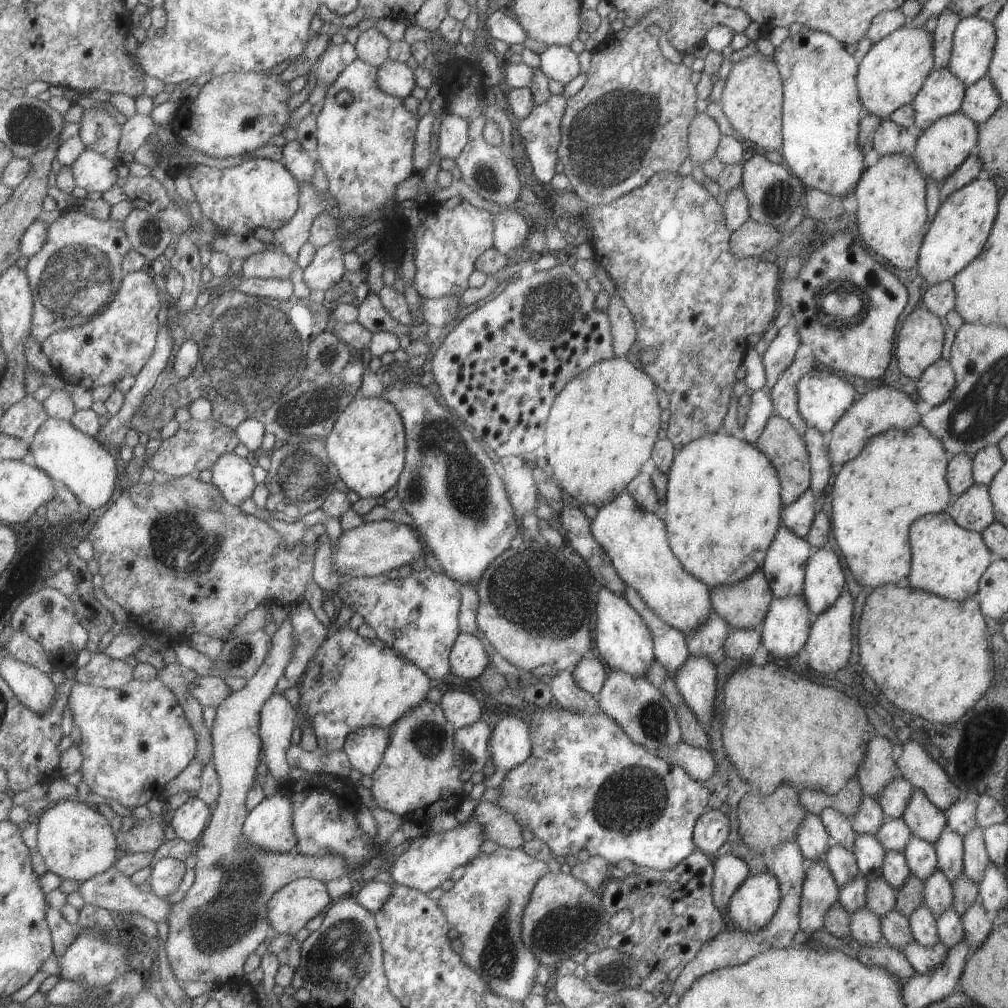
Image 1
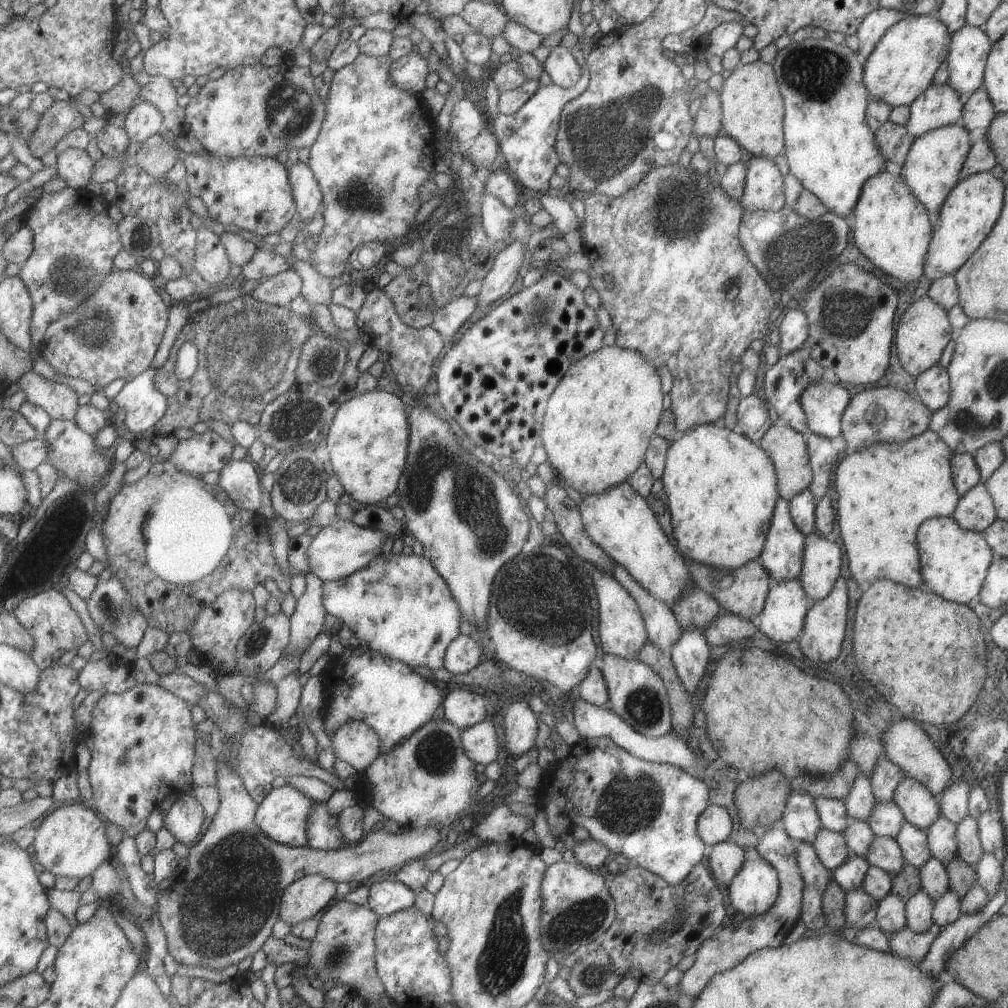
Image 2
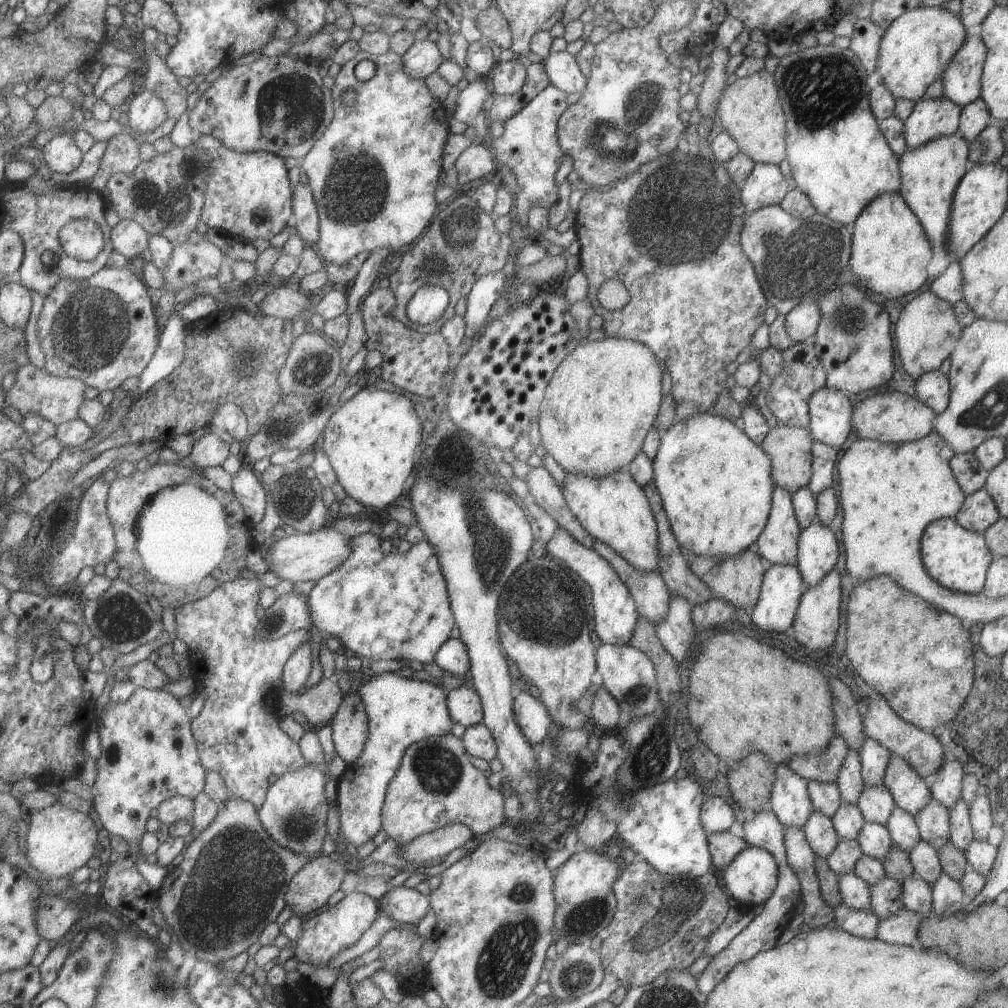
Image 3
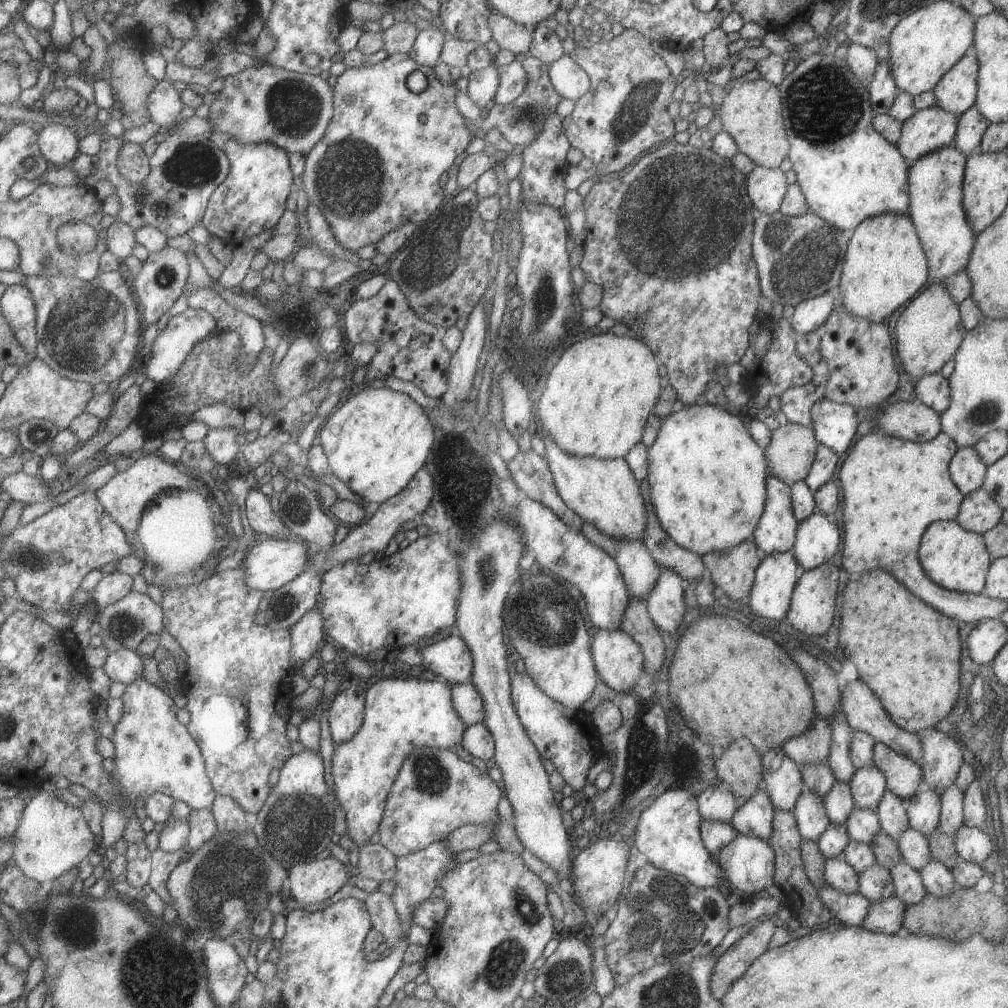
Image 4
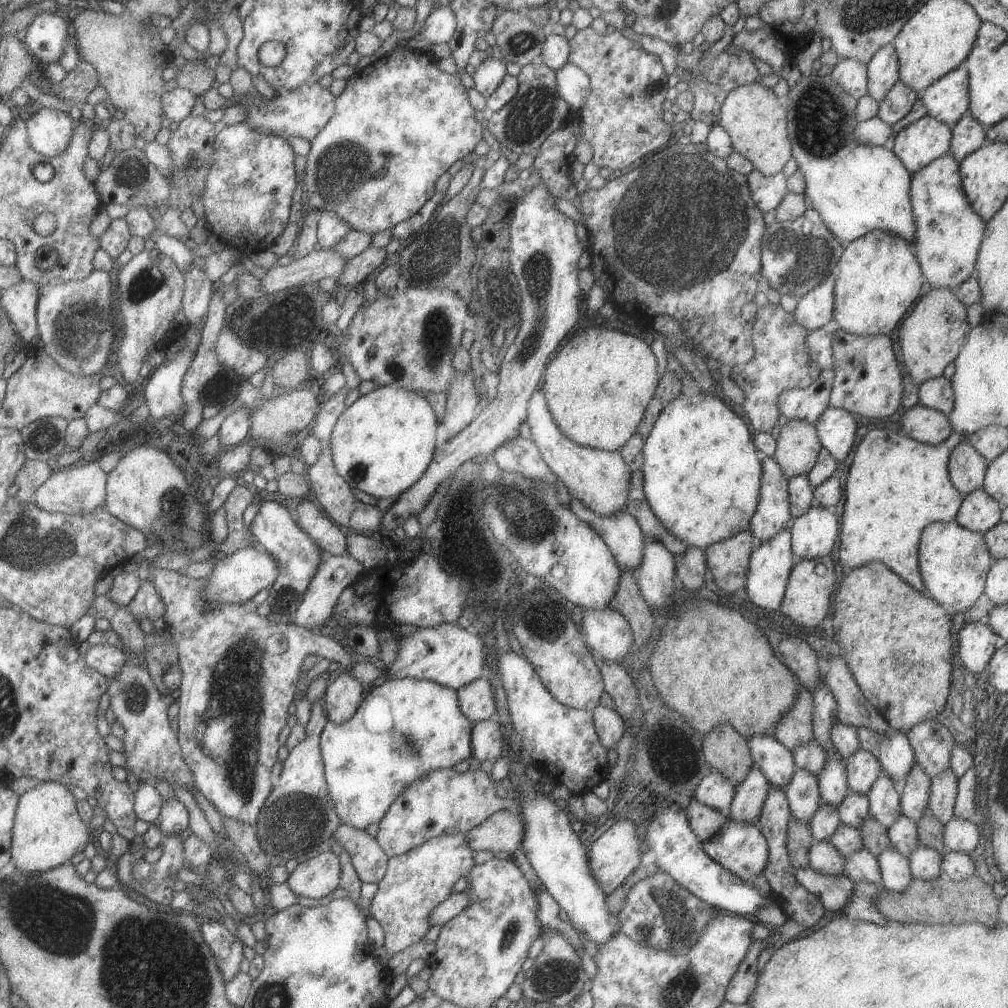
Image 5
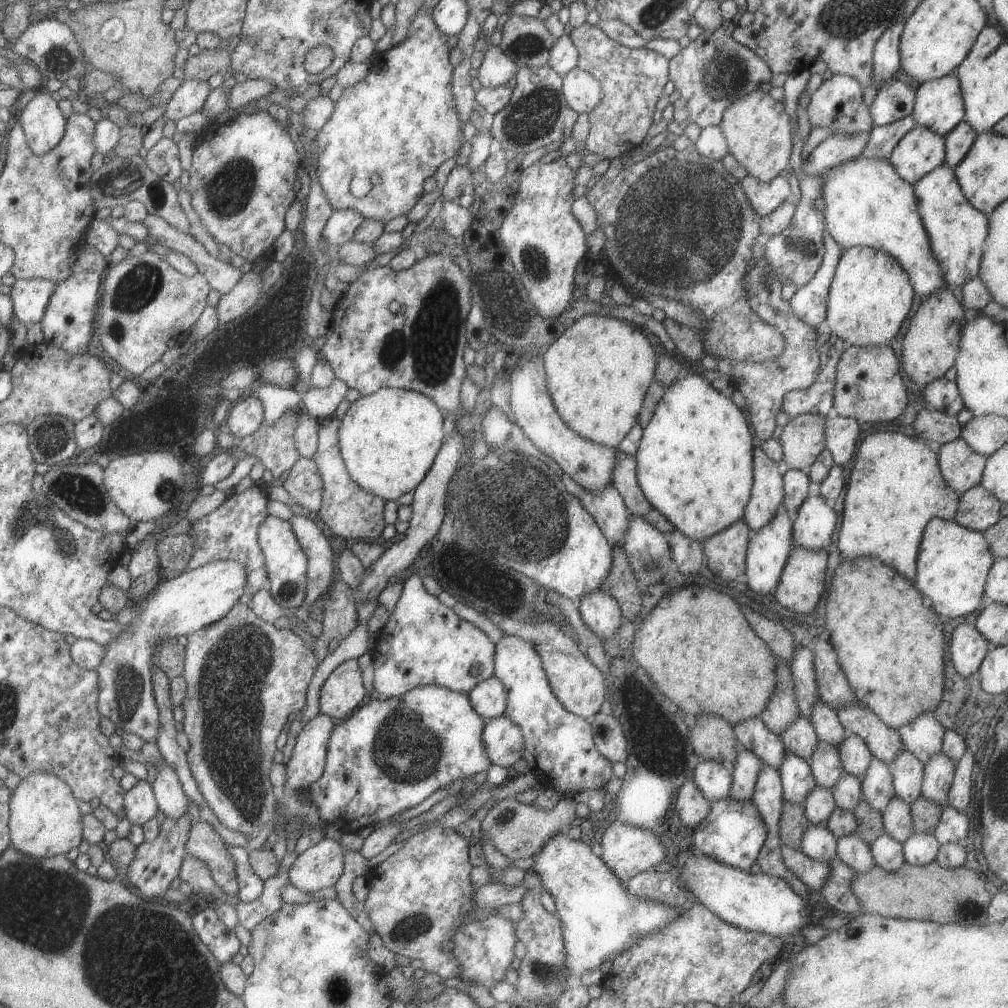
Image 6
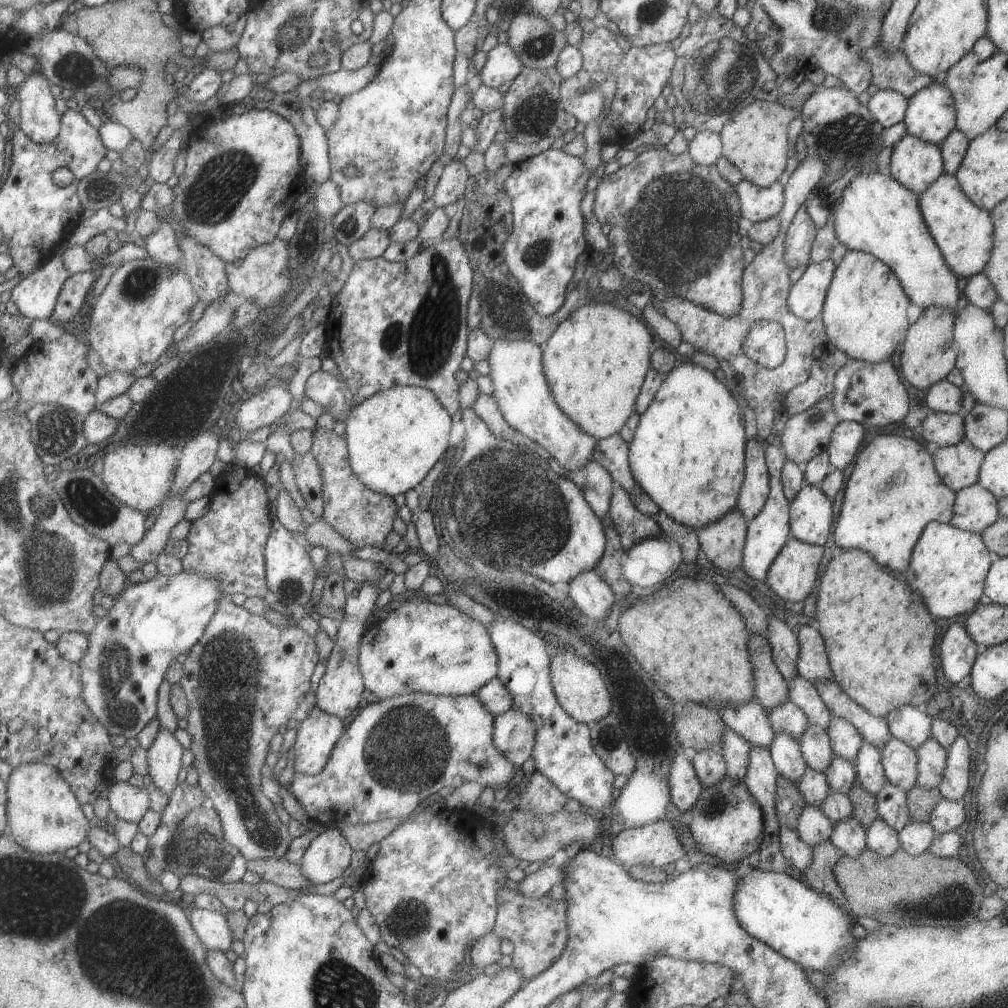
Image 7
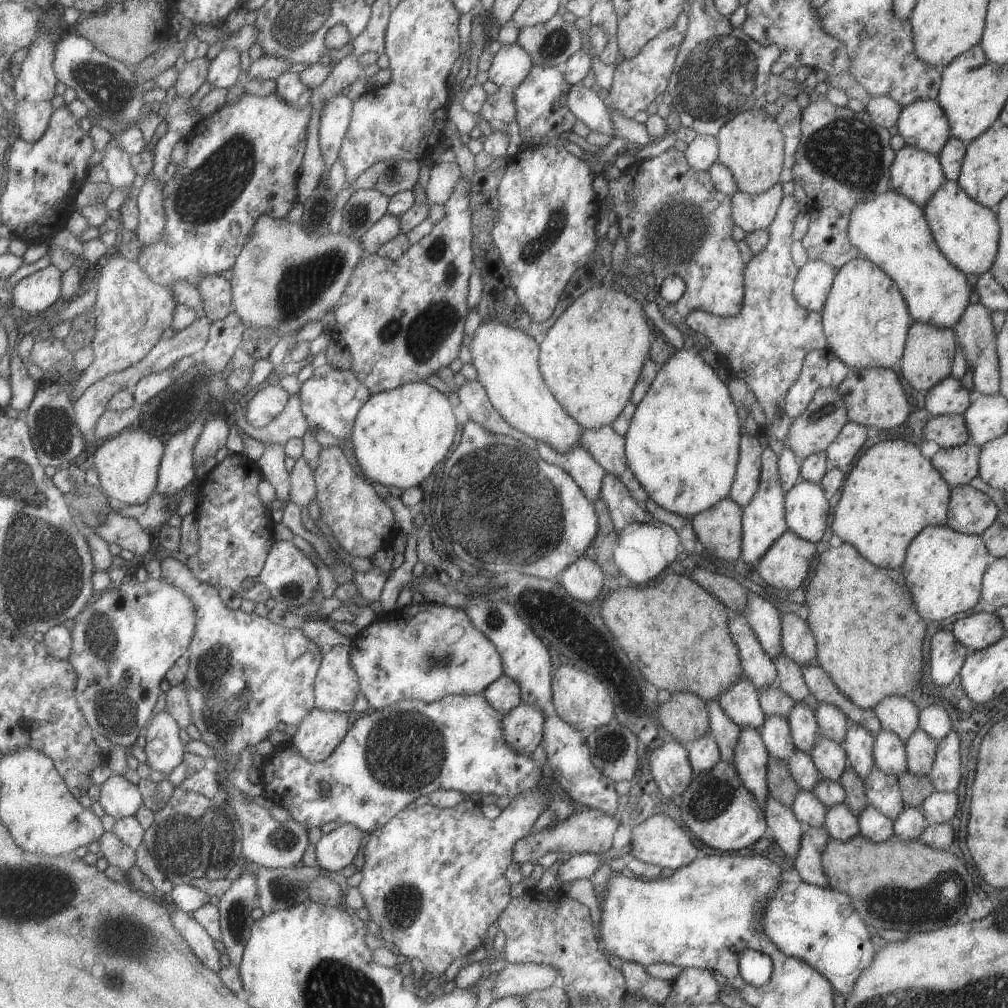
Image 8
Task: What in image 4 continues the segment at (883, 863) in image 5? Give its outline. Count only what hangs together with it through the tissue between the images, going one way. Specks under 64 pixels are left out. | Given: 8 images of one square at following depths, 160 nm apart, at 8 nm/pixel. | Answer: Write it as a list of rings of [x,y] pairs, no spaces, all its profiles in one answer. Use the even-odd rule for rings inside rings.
[[[903,860],[888,869],[893,882],[893,895],[905,905],[917,904],[925,896],[925,888],[917,871]]]

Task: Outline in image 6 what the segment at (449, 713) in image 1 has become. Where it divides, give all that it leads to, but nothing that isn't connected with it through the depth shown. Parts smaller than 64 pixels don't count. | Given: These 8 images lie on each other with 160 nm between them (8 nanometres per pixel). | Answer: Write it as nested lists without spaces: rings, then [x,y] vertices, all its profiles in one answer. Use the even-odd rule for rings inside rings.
[[[495,676],[479,682],[468,693],[468,698],[473,711],[486,722],[502,716],[507,706],[507,692]]]

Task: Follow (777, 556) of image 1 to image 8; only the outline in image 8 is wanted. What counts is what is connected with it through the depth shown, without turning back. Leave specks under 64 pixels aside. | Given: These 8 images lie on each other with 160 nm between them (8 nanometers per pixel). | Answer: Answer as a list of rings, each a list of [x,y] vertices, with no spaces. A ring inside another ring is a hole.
[[[742,432],[738,441],[738,460],[729,498],[741,509],[745,508],[757,491],[760,476],[760,455],[764,443],[760,437]]]

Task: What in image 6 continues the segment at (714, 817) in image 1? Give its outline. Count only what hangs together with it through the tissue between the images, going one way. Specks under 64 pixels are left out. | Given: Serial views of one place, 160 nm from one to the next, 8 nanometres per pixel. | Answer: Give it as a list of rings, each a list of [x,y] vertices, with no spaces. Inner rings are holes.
[[[701,759],[693,770],[693,783],[709,802],[729,795],[732,776],[725,764]]]

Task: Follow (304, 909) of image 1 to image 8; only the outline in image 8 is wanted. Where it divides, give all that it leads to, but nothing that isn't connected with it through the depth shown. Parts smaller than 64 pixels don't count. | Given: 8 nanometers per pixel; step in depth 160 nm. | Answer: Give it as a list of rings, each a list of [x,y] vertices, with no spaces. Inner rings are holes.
[[[341,824],[328,834],[322,834],[317,844],[315,844],[315,858],[318,868],[322,873],[330,873],[349,866],[353,858],[355,858],[355,854],[359,852],[361,838],[363,838],[363,832],[357,826],[352,826],[351,824]]]

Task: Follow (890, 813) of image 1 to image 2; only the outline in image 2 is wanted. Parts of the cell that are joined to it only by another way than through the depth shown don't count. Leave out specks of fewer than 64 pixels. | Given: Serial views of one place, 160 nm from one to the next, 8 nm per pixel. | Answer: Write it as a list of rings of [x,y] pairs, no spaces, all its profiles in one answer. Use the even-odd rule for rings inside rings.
[[[881,753],[869,776],[874,799],[877,803],[890,803],[895,787],[905,778],[904,772]]]

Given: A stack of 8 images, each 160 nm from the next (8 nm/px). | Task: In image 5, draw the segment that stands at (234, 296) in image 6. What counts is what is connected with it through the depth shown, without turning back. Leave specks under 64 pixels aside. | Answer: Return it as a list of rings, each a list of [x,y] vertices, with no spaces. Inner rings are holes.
[[[316,247],[299,260],[291,258],[287,266],[262,271],[259,280],[266,294],[274,294],[285,288],[319,282],[326,277],[336,280],[347,261],[329,249]]]

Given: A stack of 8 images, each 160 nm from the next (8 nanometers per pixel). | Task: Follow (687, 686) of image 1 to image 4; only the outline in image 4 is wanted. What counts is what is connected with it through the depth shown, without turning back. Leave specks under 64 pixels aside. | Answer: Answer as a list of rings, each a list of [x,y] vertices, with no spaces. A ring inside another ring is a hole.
[[[660,568],[659,578],[647,594],[645,605],[653,624],[664,637],[676,635],[686,611],[683,592],[688,582],[669,568]]]

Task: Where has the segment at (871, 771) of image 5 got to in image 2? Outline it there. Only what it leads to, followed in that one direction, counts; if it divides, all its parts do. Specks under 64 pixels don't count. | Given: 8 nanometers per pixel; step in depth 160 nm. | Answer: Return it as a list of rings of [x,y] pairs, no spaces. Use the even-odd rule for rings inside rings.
[[[877,803],[867,820],[874,836],[889,837],[894,839],[902,827],[904,818],[899,807],[890,803]]]

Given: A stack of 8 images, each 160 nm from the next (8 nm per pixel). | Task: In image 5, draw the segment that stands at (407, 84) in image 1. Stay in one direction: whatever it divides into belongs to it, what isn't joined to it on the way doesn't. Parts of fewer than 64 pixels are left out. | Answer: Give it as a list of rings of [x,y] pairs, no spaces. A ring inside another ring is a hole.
[[[447,4],[433,9],[429,16],[425,18],[423,27],[417,32],[417,36],[409,39],[405,48],[427,53],[431,46],[434,46],[433,44],[447,43],[451,39],[456,26],[457,20],[455,20],[455,16],[453,16],[453,12]]]

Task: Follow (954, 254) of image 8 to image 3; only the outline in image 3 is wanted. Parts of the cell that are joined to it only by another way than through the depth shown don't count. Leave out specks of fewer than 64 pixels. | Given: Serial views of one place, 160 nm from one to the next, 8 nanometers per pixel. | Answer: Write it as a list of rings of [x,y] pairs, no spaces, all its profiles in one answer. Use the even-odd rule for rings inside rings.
[[[981,96],[966,104],[960,112],[957,132],[940,136],[916,147],[908,147],[898,158],[900,187],[898,193],[915,213],[929,242],[945,249],[951,198],[960,178],[971,168],[966,141],[973,140],[991,119]]]

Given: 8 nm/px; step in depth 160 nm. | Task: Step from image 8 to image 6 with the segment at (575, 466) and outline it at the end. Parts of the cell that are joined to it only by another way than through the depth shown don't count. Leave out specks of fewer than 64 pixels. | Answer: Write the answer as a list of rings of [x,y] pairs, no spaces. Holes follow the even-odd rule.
[[[562,473],[560,480],[565,490],[583,504],[583,508],[593,518],[609,545],[623,545],[623,538],[627,532],[628,511],[621,494],[615,490],[612,483],[609,482],[607,486],[603,486],[603,490],[593,494],[584,490],[577,482],[573,482],[567,474]]]

